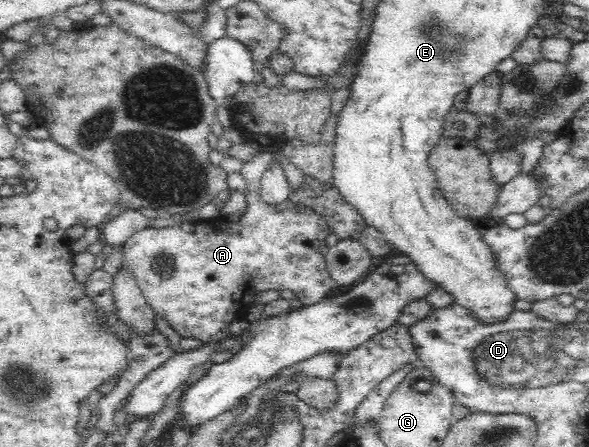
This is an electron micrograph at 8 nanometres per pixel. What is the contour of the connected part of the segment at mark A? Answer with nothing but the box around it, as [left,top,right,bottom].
[122,149,338,343]

